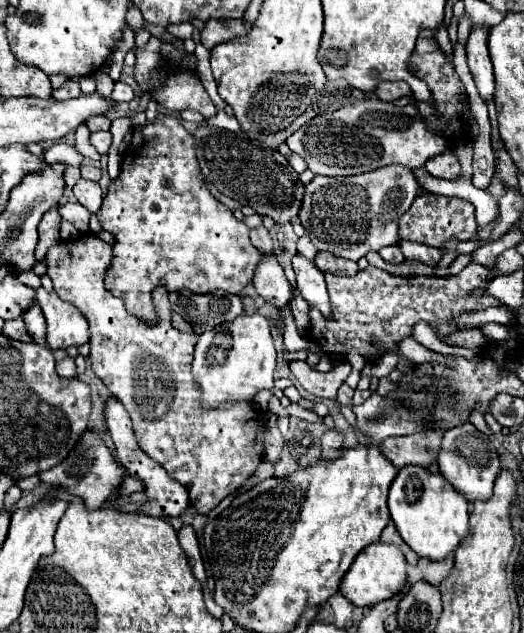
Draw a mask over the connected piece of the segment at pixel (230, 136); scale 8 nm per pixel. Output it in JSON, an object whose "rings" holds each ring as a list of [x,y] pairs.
{"rings":[[[205,123],[197,127],[193,139],[199,169],[221,195],[253,207],[259,215],[269,215],[279,225],[289,223],[297,215],[303,199],[303,183],[279,151],[265,147],[261,141],[247,139],[245,133],[231,133]]]}

